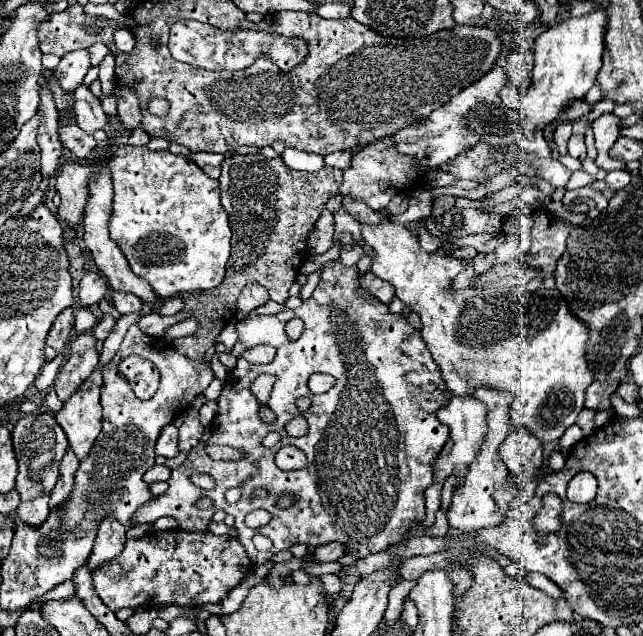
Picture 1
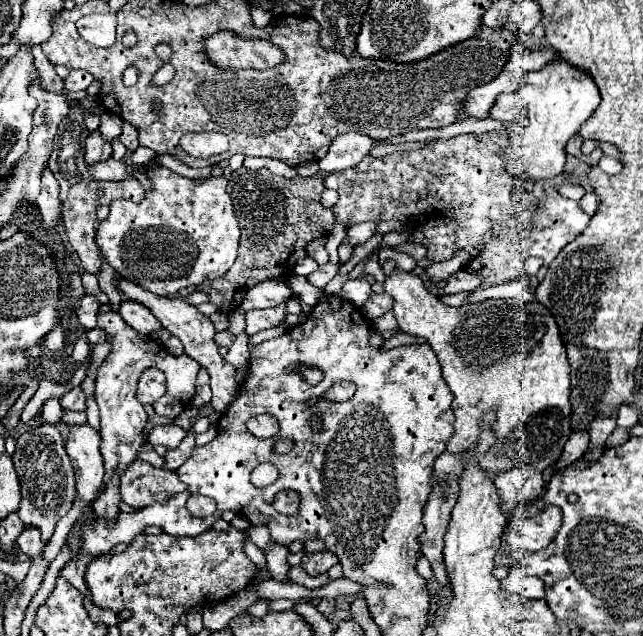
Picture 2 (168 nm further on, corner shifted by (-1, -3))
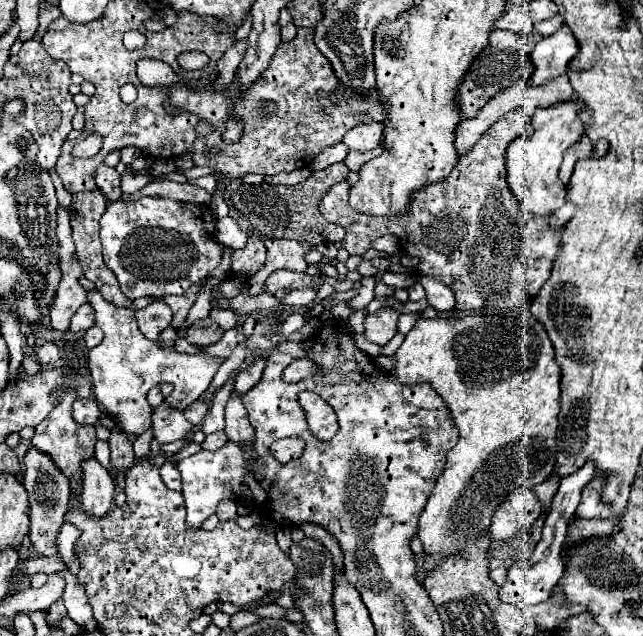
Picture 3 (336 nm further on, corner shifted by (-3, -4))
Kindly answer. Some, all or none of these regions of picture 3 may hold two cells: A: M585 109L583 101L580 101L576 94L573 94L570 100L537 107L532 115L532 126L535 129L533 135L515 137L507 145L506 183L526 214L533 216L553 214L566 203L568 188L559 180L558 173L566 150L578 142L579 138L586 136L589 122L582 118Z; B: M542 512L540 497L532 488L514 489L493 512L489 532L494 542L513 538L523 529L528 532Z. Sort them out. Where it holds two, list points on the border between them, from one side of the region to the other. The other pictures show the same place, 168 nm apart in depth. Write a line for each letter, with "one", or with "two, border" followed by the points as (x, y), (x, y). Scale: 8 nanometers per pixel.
A: one
B: one

